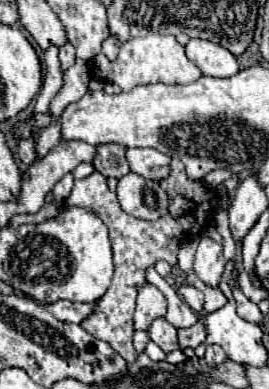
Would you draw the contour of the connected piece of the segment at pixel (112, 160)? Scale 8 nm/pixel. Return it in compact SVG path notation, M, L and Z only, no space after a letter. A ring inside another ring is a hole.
M122 144L96 146L96 154L94 154L92 164L106 178L114 176L116 180L120 180L122 176L126 176L130 172L128 160L126 160L126 148Z

